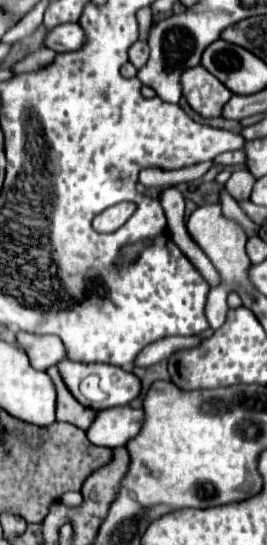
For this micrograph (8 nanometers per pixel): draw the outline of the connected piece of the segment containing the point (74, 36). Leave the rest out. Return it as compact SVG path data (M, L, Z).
M64 23L64 25L56 25L54 29L50 29L44 37L44 47L54 49L56 53L64 53L64 51L76 51L80 49L84 43L84 31L80 29L78 23Z

